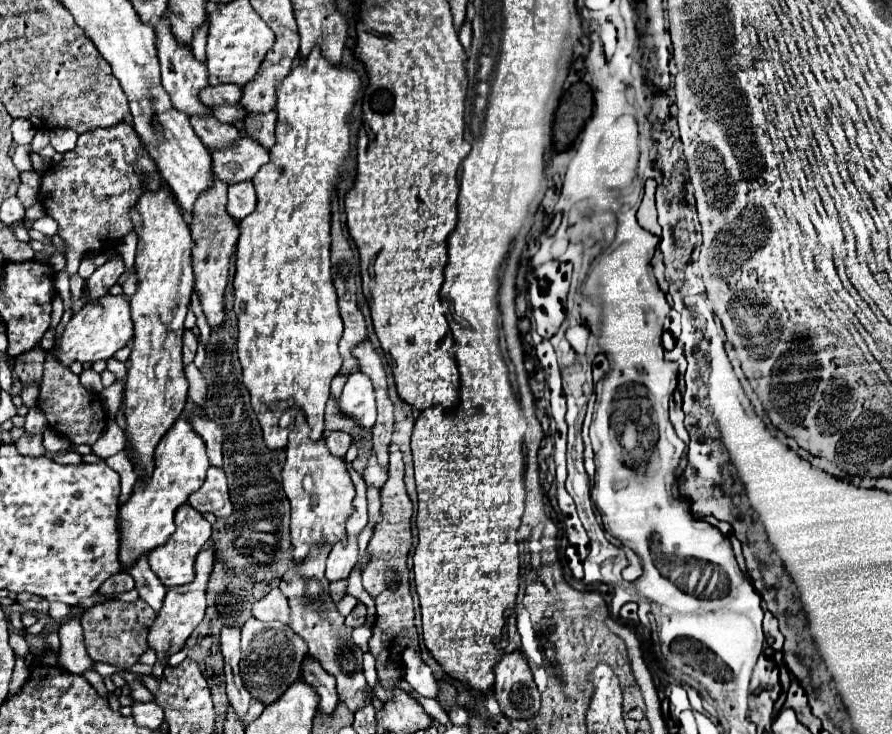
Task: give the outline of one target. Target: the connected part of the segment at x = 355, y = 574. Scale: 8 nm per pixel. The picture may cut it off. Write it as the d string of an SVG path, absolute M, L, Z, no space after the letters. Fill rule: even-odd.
M356 567L350 573L348 579L347 593L355 596L359 602L363 602L367 606L367 616L365 616L365 624L367 628L371 628L373 620L375 620L375 598L363 588L361 581L361 571Z

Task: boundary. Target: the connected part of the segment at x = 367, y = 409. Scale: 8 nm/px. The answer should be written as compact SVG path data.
M353 372L341 394L341 410L353 416L357 424L371 428L375 424L375 390L363 372Z

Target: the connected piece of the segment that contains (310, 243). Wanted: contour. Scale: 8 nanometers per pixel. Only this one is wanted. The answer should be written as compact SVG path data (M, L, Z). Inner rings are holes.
M315 46L311 50L311 54L305 58L303 64L295 66L277 86L277 142L275 146L269 150L271 160L269 164L265 164L257 176L253 178L255 184L255 192L257 192L257 208L253 214L249 214L247 218L243 218L239 222L241 226L241 236L237 242L237 272L235 272L235 314L239 320L239 338L237 338L237 352L239 352L239 362L243 366L243 384L247 386L249 394L251 394L251 406L257 414L257 420L261 424L263 436L265 436L265 444L271 450L279 450L287 446L287 434L289 428L281 426L281 414L285 410L303 410L307 416L307 422L311 426L311 438L317 440L319 436L323 436L325 428L323 428L323 414L325 414L325 404L329 400L329 384L331 380L337 376L339 368L341 368L341 356L337 350L337 344L343 336L343 322L341 322L341 314L337 308L337 292L331 280L331 262L329 262L329 246L331 246L331 238L329 238L329 230L331 230L331 198L337 192L337 186L345 174L345 162L349 156L349 126L347 126L347 116L351 114L355 102L357 102L357 94L361 90L361 78L359 74L343 64L331 64L323 54L321 48Z

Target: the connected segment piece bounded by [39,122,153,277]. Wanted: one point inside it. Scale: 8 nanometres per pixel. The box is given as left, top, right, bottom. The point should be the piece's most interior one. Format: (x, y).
(89, 193)

